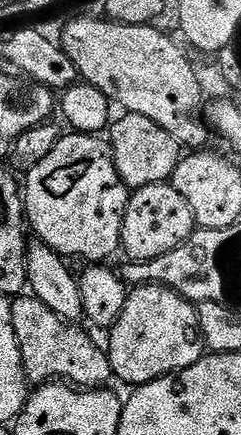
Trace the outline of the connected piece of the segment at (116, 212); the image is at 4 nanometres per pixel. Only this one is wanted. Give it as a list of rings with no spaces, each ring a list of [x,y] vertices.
[[[64,133],[53,152],[49,152],[49,156],[45,156],[37,168],[26,171],[25,178],[25,218],[38,241],[68,260],[84,258],[87,264],[103,264],[111,260],[107,258],[120,253],[129,187],[121,180],[111,155],[111,147],[102,137]]]

